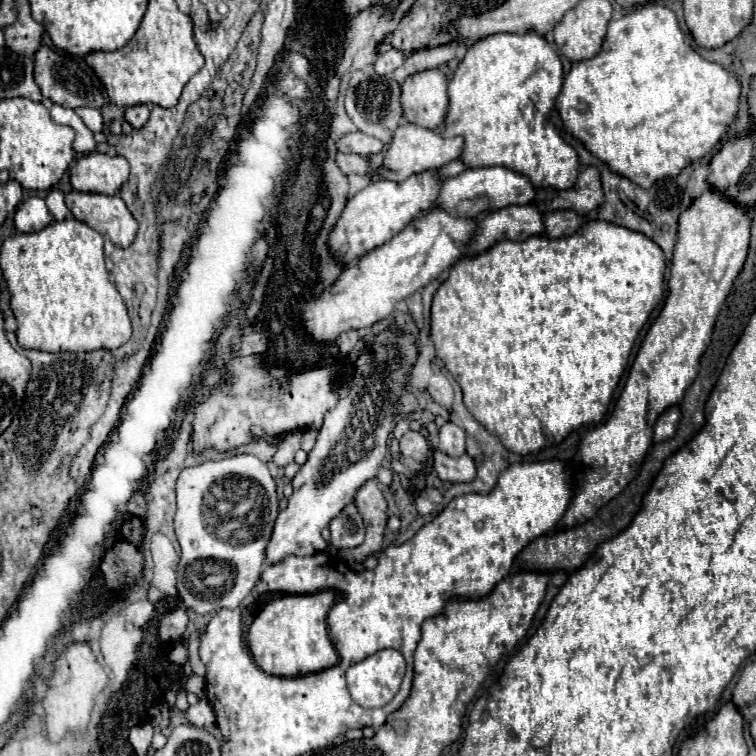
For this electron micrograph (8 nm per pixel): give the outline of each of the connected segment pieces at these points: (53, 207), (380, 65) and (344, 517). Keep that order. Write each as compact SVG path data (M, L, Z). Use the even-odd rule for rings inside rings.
M53 188L48 191L46 195L46 205L48 205L48 211L50 215L56 219L56 221L62 221L62 219L68 219L70 217L70 211L65 204L65 195L60 190Z
M388 49L388 51L380 53L378 59L374 61L374 71L376 71L378 75L388 75L388 73L392 73L396 67L400 67L402 63L404 63L404 55L402 55L400 51L396 51L396 49Z
M346 505L338 517L330 521L330 545L336 549L352 549L364 541L364 523L356 505Z

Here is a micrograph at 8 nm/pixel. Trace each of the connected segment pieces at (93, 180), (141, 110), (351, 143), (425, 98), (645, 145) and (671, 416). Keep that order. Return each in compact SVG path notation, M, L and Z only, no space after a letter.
M88 153L76 161L70 171L70 185L82 193L116 195L128 179L128 161L104 153Z
M134 105L134 107L126 107L126 121L134 127L140 129L150 115L150 107L148 105Z
M346 133L338 139L338 151L342 153L358 153L362 157L368 157L368 155L374 155L378 151L382 151L384 143L380 143L378 139L372 139L370 135L366 133Z
M438 69L410 75L402 85L404 117L424 129L438 129L448 111L446 75Z
M648 3L648 5L642 5L638 7L634 13L628 13L616 21L610 21L608 23L608 31L606 31L606 39L602 43L602 49L600 53L596 53L592 59L584 59L584 61L578 61L572 65L570 73L564 77L564 85L562 85L562 91L558 93L556 97L556 111L566 127L566 131L578 139L594 157L598 157L600 161L604 161L612 173L618 173L618 175L624 175L626 179L638 183L642 189L648 189L652 187L654 181L658 179L664 179L664 177L676 177L686 165L690 165L692 161L704 157L724 135L728 123L734 121L736 113L738 113L738 101L740 101L740 83L736 81L734 75L730 75L722 65L718 63L712 63L712 61L706 61L702 59L696 51L692 51L690 45L686 45L684 37L682 37L682 31L678 27L678 19L676 15L664 7L664 5L658 5L658 3Z
M674 405L674 407L668 407L660 419L656 421L654 425L654 443L660 443L664 439L670 439L674 433L676 433L676 425L680 421L682 413L680 413L680 407Z

